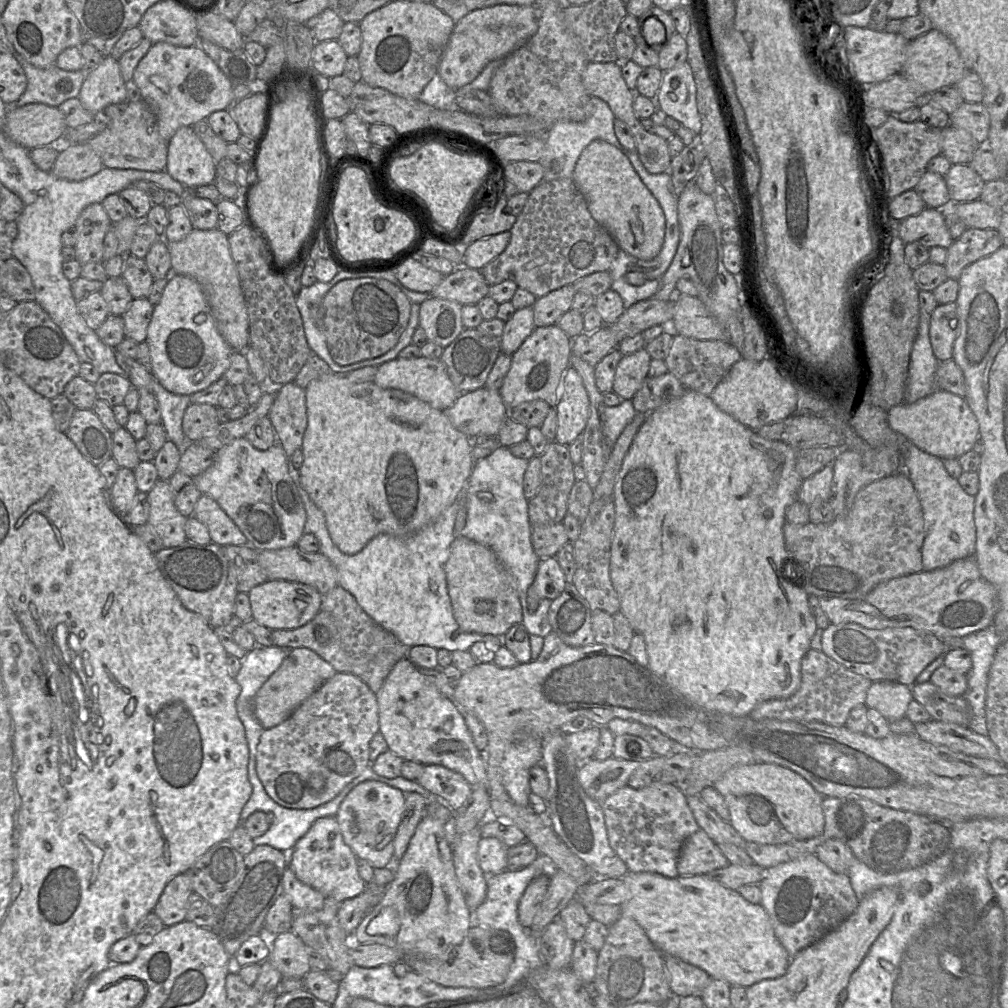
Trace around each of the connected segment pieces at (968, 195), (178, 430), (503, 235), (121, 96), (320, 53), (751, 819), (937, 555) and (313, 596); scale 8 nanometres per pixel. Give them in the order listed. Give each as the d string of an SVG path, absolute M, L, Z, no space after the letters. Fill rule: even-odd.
M954 164L944 176L952 203L978 200L985 182L968 164Z
M156 380L151 384L151 392L159 403L161 424L167 433L167 438L178 448L183 449L189 443L183 433L182 421L185 410L191 404L190 395L169 392Z
M505 231L463 246L463 265L481 270L506 249L510 238L510 231Z
M111 55L87 72L78 98L94 114L101 114L110 104L127 102L126 82L123 80L118 60Z
M338 40L317 42L312 51L311 70L328 78L340 76L347 58Z
M754 763L736 766L726 771L717 781L715 781L713 783L713 787L724 797L727 803L730 812L730 824L742 836L742 838L748 842L755 842L759 844L782 844L793 840L814 838L821 835L824 831L825 819L822 807L824 797L819 794L804 777L787 767L771 763Z
M903 438L902 469L913 483L923 510L925 537L922 545L924 571L942 568L955 560L973 556L976 545L975 497L968 495L951 477L943 460Z
M267 580L248 593L252 619L272 630L295 629L308 623L320 611L322 595L314 587L286 580Z

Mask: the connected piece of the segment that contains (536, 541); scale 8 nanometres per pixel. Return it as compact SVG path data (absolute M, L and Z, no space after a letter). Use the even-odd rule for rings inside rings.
M562 522L532 526L531 539L534 551L540 559L555 557L559 550L569 542Z

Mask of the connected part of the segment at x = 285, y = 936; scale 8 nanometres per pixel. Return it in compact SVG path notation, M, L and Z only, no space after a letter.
M292 930L268 938L271 953L267 960L284 978L304 979L310 972L309 948Z

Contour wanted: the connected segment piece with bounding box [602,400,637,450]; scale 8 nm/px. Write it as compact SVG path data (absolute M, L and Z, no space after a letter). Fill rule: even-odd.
M623 400L619 405L612 407L602 406L603 434L610 450L636 414L632 400Z

